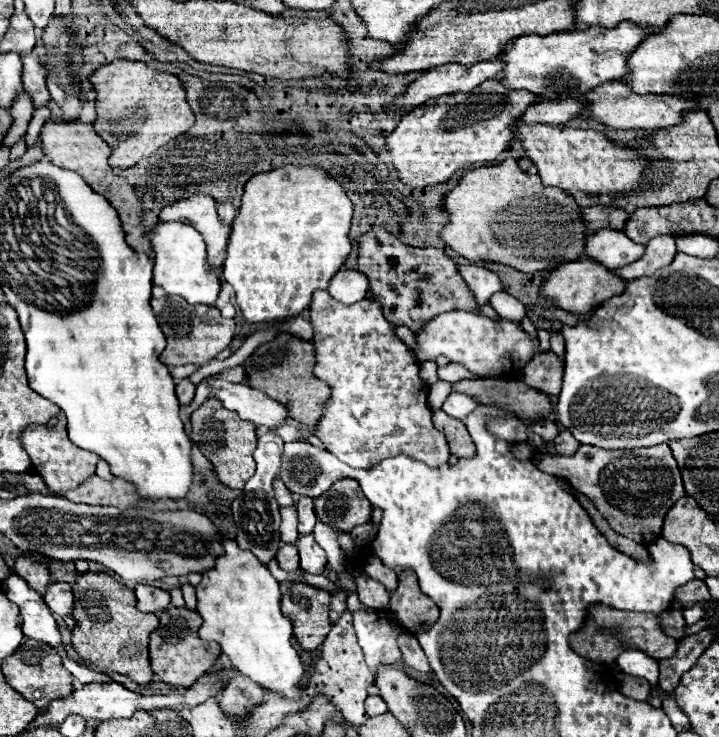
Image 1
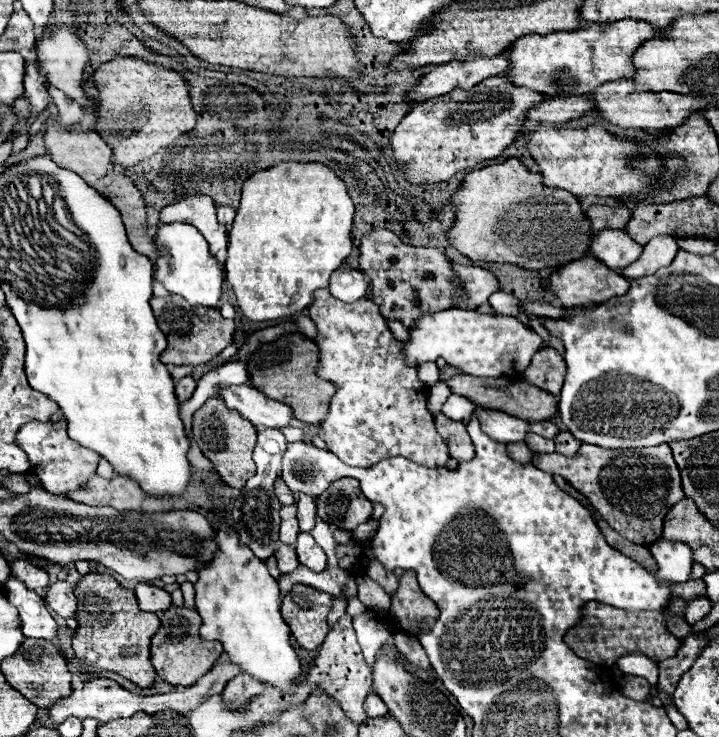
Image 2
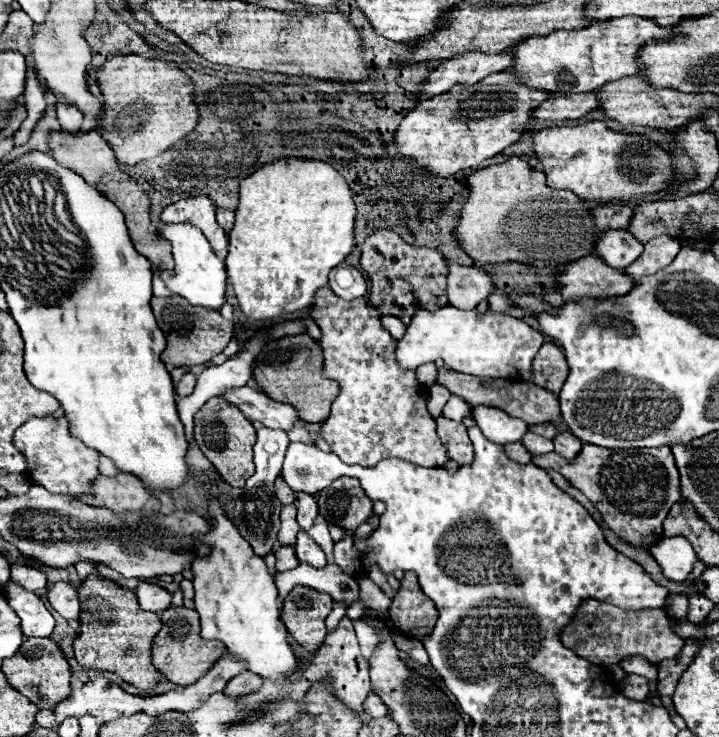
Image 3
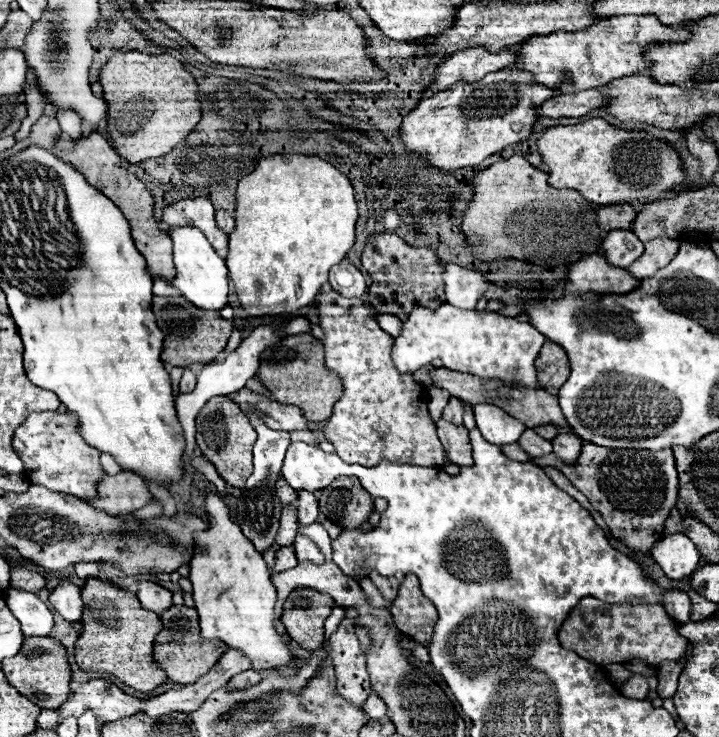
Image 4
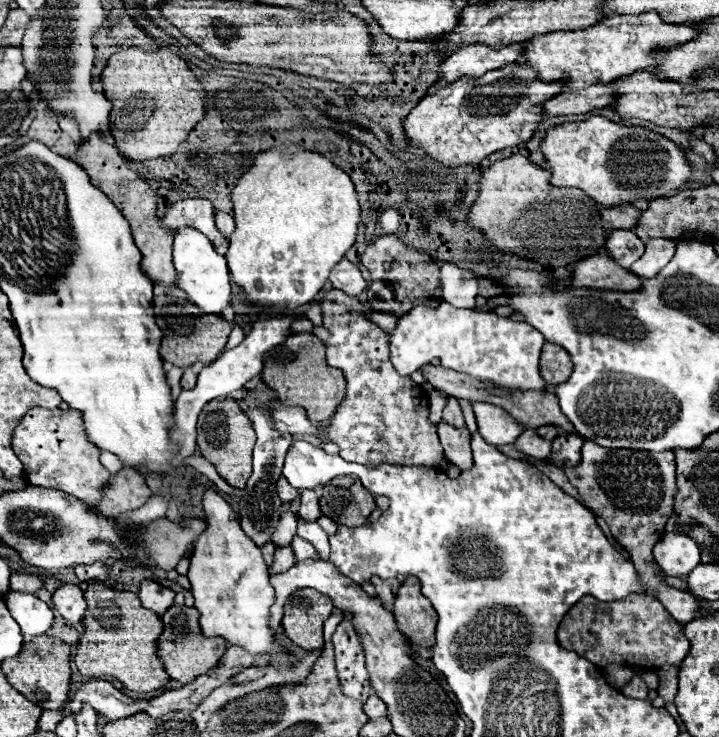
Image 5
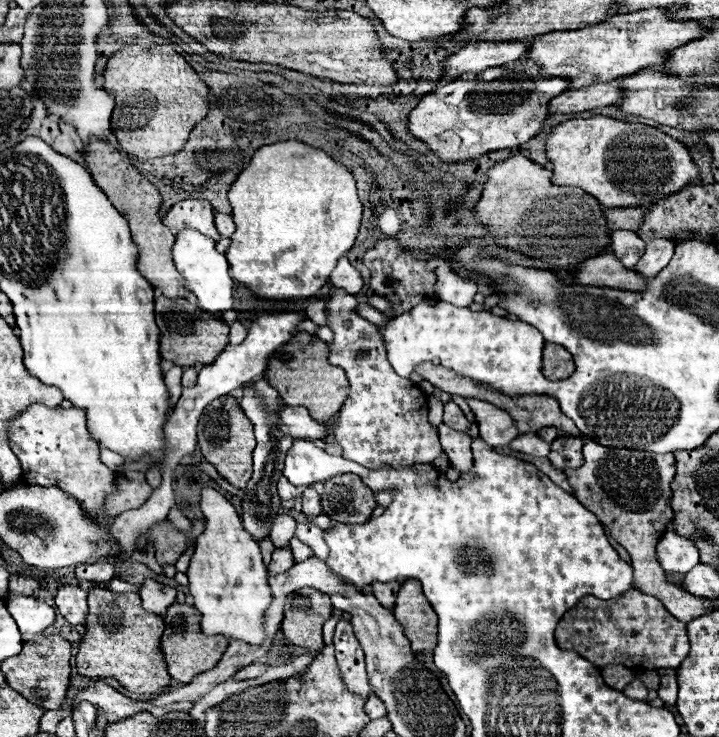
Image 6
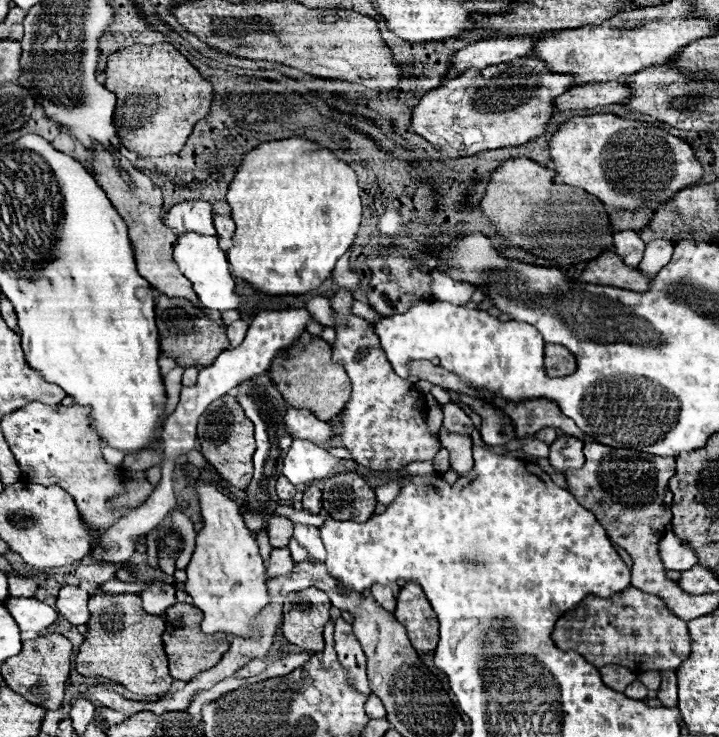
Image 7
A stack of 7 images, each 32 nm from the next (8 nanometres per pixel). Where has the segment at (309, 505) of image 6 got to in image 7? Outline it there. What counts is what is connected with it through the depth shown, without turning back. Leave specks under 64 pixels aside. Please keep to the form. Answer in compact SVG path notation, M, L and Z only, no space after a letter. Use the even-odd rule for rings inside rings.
M312 484L312 486L306 488L304 498L302 498L302 504L304 504L306 512L318 514L318 510L320 510L320 496L322 496L322 492L320 492L320 488L316 484Z

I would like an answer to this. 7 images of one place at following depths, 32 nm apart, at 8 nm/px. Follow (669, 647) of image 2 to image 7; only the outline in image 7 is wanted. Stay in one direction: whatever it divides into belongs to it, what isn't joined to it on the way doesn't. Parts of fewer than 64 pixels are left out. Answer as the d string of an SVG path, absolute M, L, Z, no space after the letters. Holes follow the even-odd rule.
M634 586L610 598L588 594L574 610L568 610L556 622L552 640L556 648L574 650L596 668L620 664L632 672L676 670L690 656L692 644L686 622L670 612L660 596L642 592Z

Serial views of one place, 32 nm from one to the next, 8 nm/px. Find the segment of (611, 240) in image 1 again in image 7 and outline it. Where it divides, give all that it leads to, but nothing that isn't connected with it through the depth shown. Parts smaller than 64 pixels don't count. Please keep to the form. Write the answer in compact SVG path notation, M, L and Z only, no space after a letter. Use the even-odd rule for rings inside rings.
M624 230L624 232L616 232L614 236L614 246L616 246L616 254L622 256L624 264L636 268L642 260L644 248L646 244L640 240L640 236L632 230Z

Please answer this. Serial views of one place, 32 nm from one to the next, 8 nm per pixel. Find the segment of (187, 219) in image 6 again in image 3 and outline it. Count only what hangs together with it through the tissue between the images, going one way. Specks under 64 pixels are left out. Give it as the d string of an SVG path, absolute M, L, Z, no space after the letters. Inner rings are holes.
M196 196L196 198L186 198L180 202L174 202L162 210L162 224L192 224L202 230L202 234L208 238L212 244L214 252L224 260L228 252L228 236L218 228L216 218L214 218L216 206L212 204L210 198L206 196Z

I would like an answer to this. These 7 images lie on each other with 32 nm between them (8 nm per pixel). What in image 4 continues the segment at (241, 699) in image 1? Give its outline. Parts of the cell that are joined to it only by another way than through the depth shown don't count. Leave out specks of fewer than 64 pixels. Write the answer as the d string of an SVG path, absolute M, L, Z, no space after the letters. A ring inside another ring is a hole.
M244 670L240 672L238 676L234 676L230 682L228 682L228 688L246 688L250 684L256 684L264 678L264 672L256 672L256 670Z

